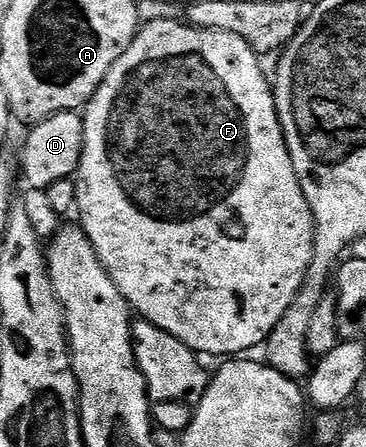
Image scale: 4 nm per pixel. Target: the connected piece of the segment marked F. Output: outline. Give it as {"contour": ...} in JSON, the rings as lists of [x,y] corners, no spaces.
{"contour":[[[153,21],[150,25],[148,22],[142,24],[141,28],[137,30],[137,37],[131,43],[131,47],[127,47],[127,51],[123,51],[123,55],[119,55],[115,67],[111,67],[111,71],[107,71],[107,79],[103,79],[103,83],[98,87],[95,95],[83,109],[83,120],[85,123],[83,127],[83,151],[81,152],[81,162],[77,164],[77,172],[75,174],[75,182],[77,181],[77,209],[81,212],[79,224],[85,230],[91,247],[95,247],[95,255],[99,259],[99,263],[103,263],[111,283],[115,283],[115,287],[119,287],[119,291],[123,295],[125,302],[129,304],[130,310],[140,320],[155,323],[155,327],[167,331],[167,335],[175,335],[175,339],[179,339],[179,343],[183,343],[188,349],[192,349],[198,355],[210,353],[213,357],[221,357],[220,359],[229,359],[234,355],[245,355],[248,354],[245,353],[248,349],[253,349],[256,345],[257,348],[264,346],[265,341],[275,327],[275,323],[279,323],[279,319],[283,319],[283,311],[287,311],[287,307],[291,307],[291,299],[295,299],[299,287],[305,282],[309,264],[313,261],[313,212],[303,195],[303,187],[299,187],[299,179],[295,175],[295,167],[291,163],[291,155],[287,151],[287,143],[279,123],[279,115],[275,107],[275,99],[273,98],[273,87],[270,78],[265,78],[265,73],[261,70],[261,61],[262,58],[258,53],[243,39],[239,39],[239,35],[231,35],[227,31],[194,29],[188,23],[180,25],[177,21]]]}

